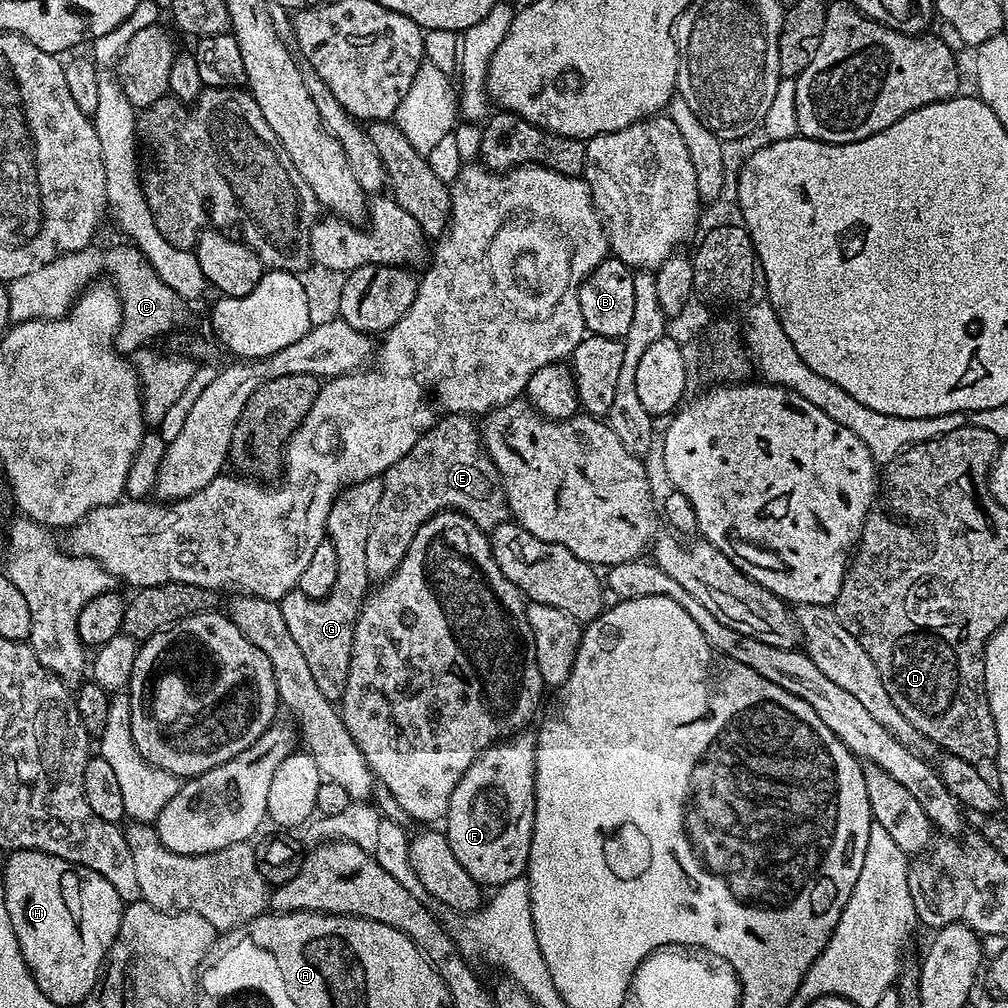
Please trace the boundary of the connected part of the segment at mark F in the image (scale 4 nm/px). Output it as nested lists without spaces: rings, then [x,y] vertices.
[[[521,730],[516,735],[508,737],[507,740],[501,740],[499,744],[491,744],[472,763],[470,770],[466,770],[466,774],[462,774],[458,786],[454,786],[454,794],[450,794],[450,806],[446,817],[446,825],[448,824],[446,835],[450,842],[450,850],[454,850],[454,858],[458,858],[458,862],[462,862],[462,866],[466,869],[466,874],[470,874],[470,878],[474,878],[481,886],[505,884],[514,878],[525,875],[528,870],[528,855],[530,854],[530,842],[532,841],[532,831],[534,830],[533,808],[536,807],[536,732],[528,731]]]

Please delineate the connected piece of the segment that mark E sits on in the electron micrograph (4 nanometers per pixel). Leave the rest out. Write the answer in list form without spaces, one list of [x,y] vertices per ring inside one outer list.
[[[460,414],[455,417],[456,424],[447,424],[447,419],[441,418],[437,420],[434,427],[426,430],[422,434],[422,438],[418,438],[418,442],[414,442],[414,446],[410,446],[410,450],[406,454],[402,454],[402,458],[398,458],[398,462],[394,462],[394,466],[390,466],[383,474],[382,498],[378,502],[378,506],[374,510],[374,518],[370,522],[370,534],[366,537],[366,570],[368,571],[368,579],[372,582],[383,582],[389,580],[394,574],[394,570],[398,570],[398,566],[402,562],[402,558],[406,554],[406,550],[410,546],[410,542],[414,541],[414,534],[416,534],[421,526],[430,518],[434,518],[440,512],[460,512],[466,518],[470,518],[475,522],[479,528],[491,530],[500,524],[507,524],[510,520],[510,513],[508,511],[508,499],[504,493],[504,484],[500,480],[500,472],[494,466],[494,462],[490,458],[485,441],[480,441],[482,437],[481,429],[478,427],[471,415]]]

